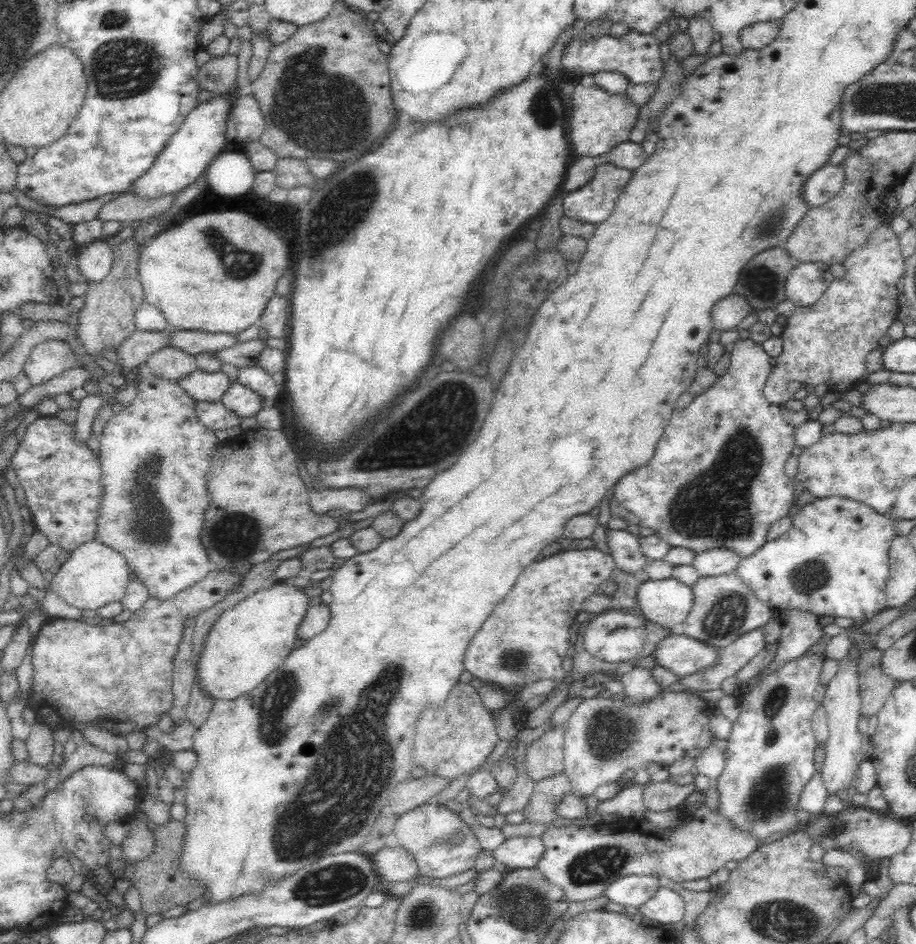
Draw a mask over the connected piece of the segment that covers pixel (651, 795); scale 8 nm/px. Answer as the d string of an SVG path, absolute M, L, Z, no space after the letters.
M670 781L646 783L643 788L643 805L647 812L664 812L683 804L685 798L697 791L694 782L676 785Z

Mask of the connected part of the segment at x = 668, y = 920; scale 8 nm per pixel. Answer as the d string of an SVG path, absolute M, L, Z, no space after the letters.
M659 886L659 890L646 903L639 906L639 916L645 916L656 926L678 924L684 921L684 901L678 892Z

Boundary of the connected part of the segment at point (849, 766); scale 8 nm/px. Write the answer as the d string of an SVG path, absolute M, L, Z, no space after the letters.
M844 658L840 660L836 676L826 686L824 694L824 709L826 709L829 737L826 742L826 760L822 766L823 778L827 794L838 794L840 790L848 789L852 779L856 777L855 771L862 761L865 738L858 731L858 718L861 716L860 681L858 681L858 659Z

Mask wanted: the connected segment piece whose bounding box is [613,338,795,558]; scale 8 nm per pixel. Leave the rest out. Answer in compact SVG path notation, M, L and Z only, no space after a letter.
M739 338L728 350L731 352L731 361L726 373L719 376L706 392L694 396L693 401L687 408L684 408L684 410L676 408L672 412L670 423L657 440L652 458L648 459L648 462L645 462L641 467L636 467L632 472L626 473L620 478L613 486L613 499L618 502L621 508L625 508L639 518L638 525L640 527L652 528L656 535L672 547L684 547L693 550L696 554L720 547L730 549L744 558L756 552L767 542L765 536L771 524L787 516L788 510L793 506L794 483L793 479L786 476L784 465L794 450L795 428L785 423L780 405L770 404L764 396L763 390L767 378L771 375L772 364L770 364L770 356L762 349L761 343L754 342L750 338L745 340Z

